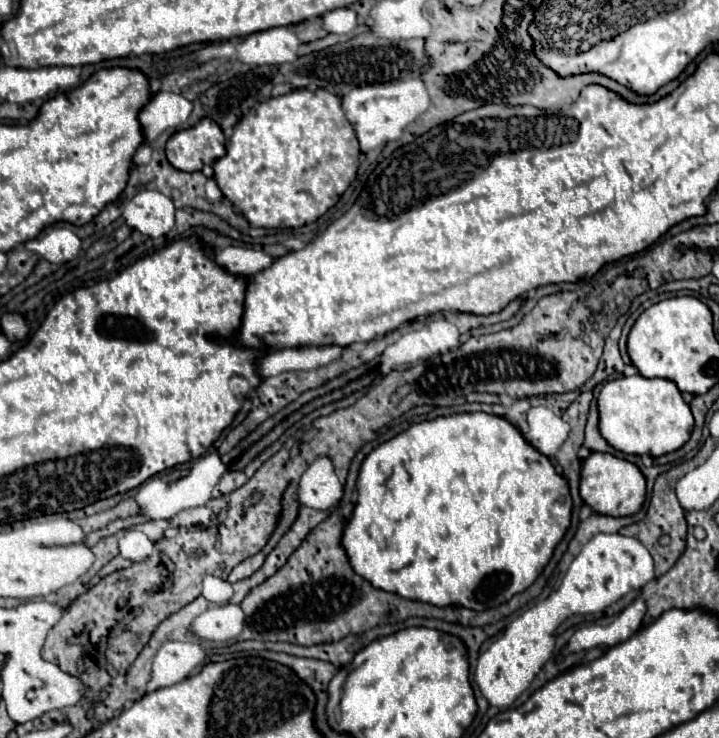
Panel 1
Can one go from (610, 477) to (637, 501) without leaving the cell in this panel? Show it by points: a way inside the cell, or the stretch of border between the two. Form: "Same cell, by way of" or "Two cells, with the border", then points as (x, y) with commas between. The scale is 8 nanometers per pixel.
Same cell, by way of (637, 493)

